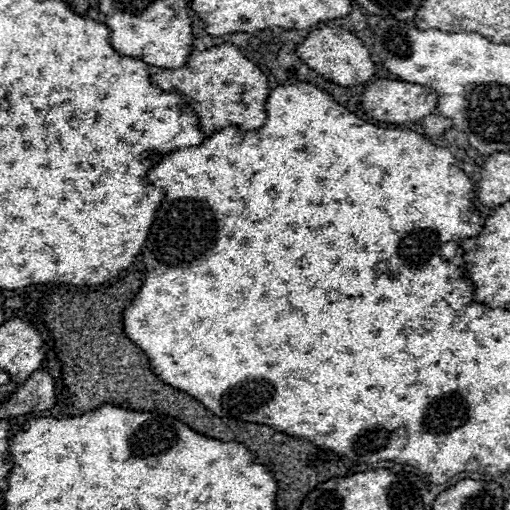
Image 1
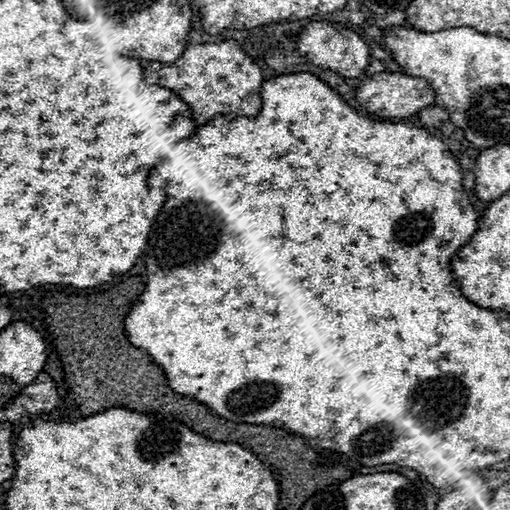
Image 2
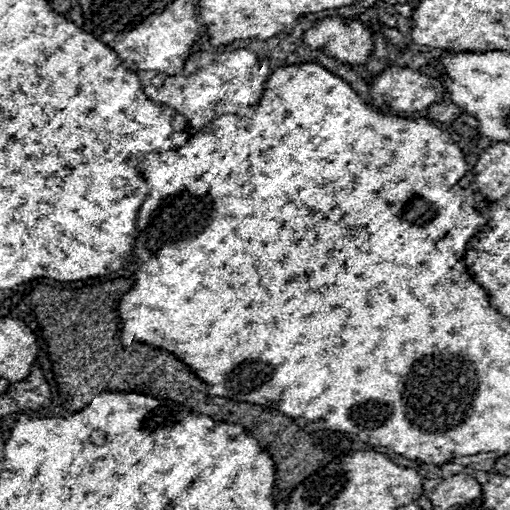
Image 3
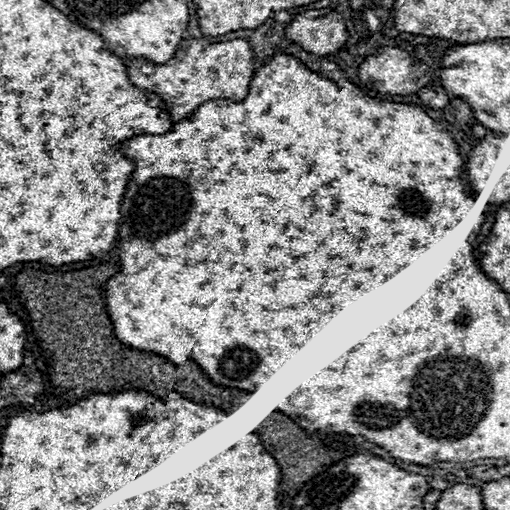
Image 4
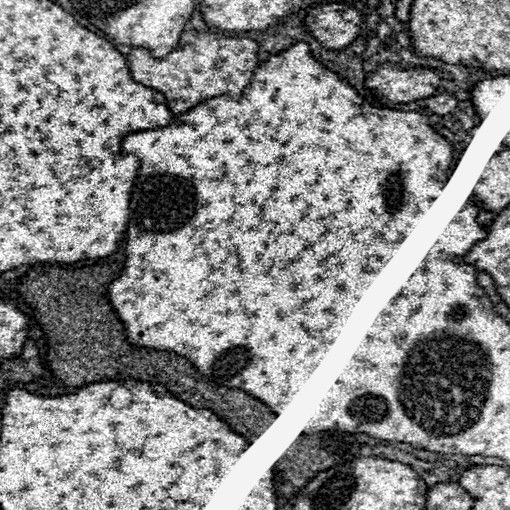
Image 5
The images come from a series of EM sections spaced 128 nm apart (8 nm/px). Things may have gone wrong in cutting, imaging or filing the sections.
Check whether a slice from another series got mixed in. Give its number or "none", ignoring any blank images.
none

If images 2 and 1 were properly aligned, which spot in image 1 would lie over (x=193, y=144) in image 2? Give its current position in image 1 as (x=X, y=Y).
(x=198, y=149)

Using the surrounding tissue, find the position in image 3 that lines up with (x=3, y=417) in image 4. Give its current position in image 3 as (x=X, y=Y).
(x=6, y=420)

